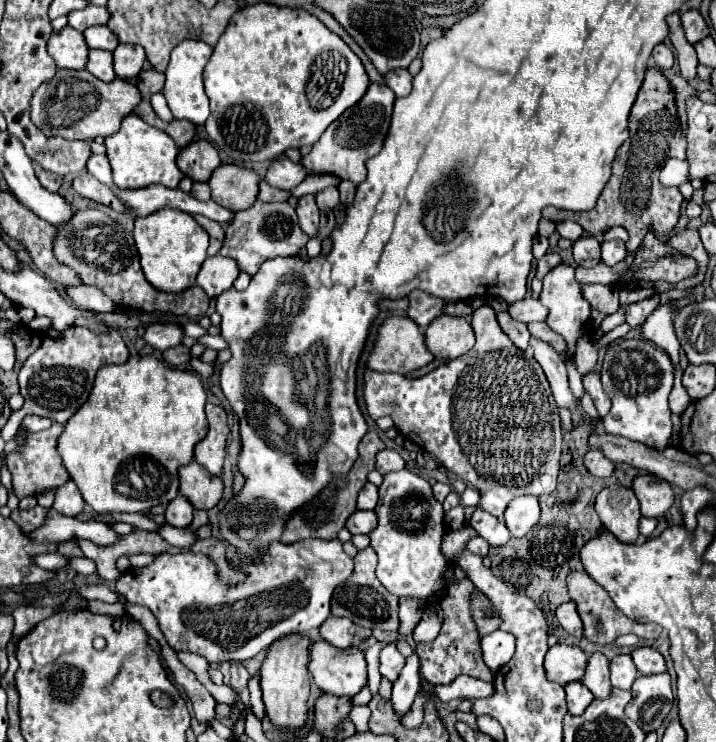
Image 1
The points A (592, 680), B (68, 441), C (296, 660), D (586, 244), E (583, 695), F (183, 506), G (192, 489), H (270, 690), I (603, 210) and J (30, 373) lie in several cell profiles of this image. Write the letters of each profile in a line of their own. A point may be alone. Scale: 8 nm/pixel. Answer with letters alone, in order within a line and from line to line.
A
B
C H
D
E
F
G
I
J

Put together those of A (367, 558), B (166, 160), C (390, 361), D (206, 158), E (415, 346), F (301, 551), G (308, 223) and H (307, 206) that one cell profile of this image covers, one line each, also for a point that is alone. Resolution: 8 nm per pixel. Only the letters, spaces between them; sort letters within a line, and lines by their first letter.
A
B
C E
D
F
G H

